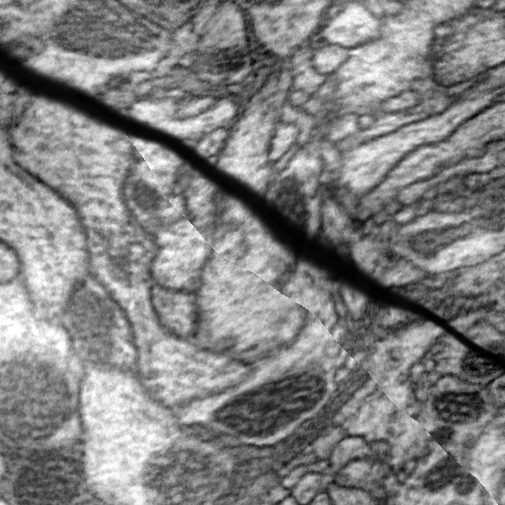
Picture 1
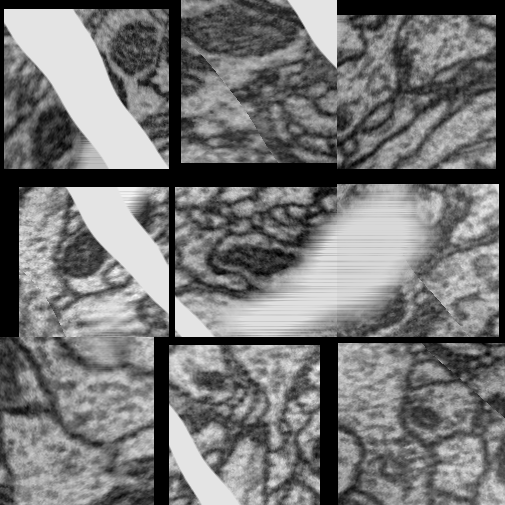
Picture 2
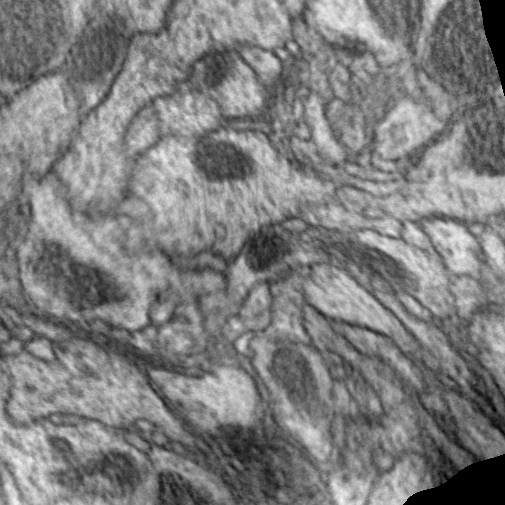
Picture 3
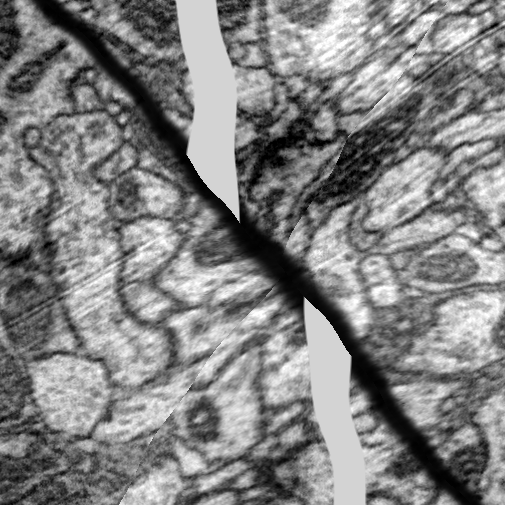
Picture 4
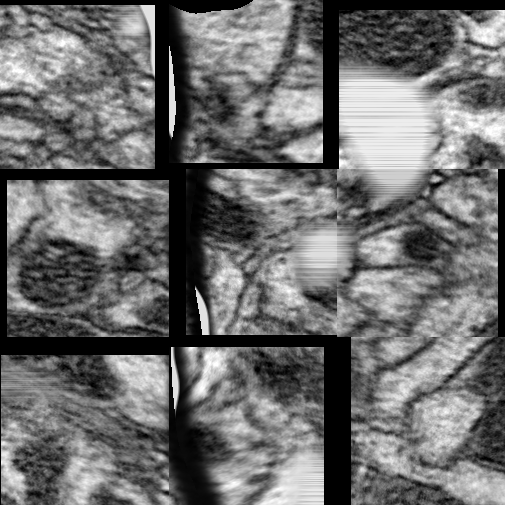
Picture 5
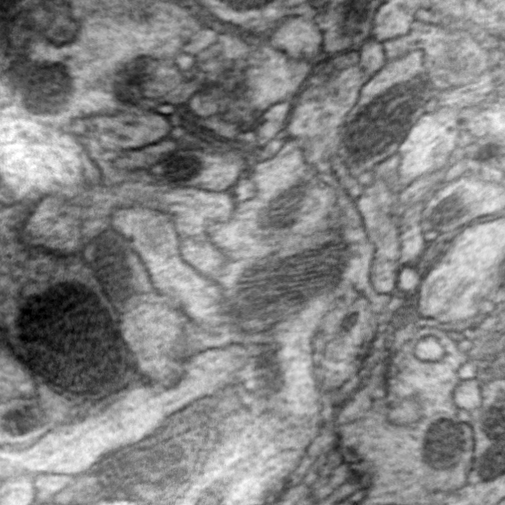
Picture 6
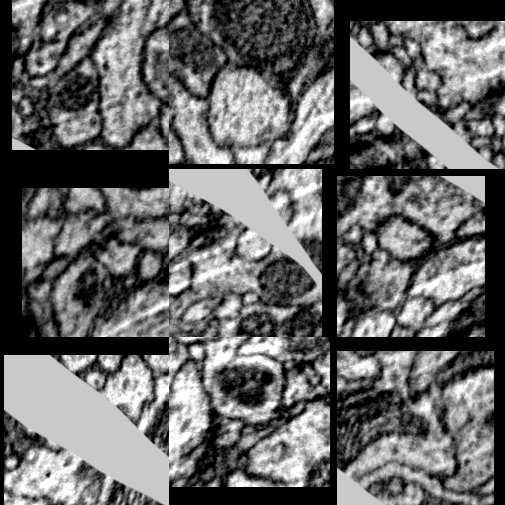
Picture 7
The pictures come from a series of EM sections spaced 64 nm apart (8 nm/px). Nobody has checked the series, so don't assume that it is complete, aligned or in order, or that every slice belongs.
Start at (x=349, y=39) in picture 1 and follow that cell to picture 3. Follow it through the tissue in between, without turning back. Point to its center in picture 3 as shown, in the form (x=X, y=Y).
(x=458, y=249)

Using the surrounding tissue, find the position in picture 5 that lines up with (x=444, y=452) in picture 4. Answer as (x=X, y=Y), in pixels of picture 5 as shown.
(x=143, y=503)

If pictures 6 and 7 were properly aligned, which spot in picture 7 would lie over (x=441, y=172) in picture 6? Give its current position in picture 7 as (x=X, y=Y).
(x=45, y=273)

